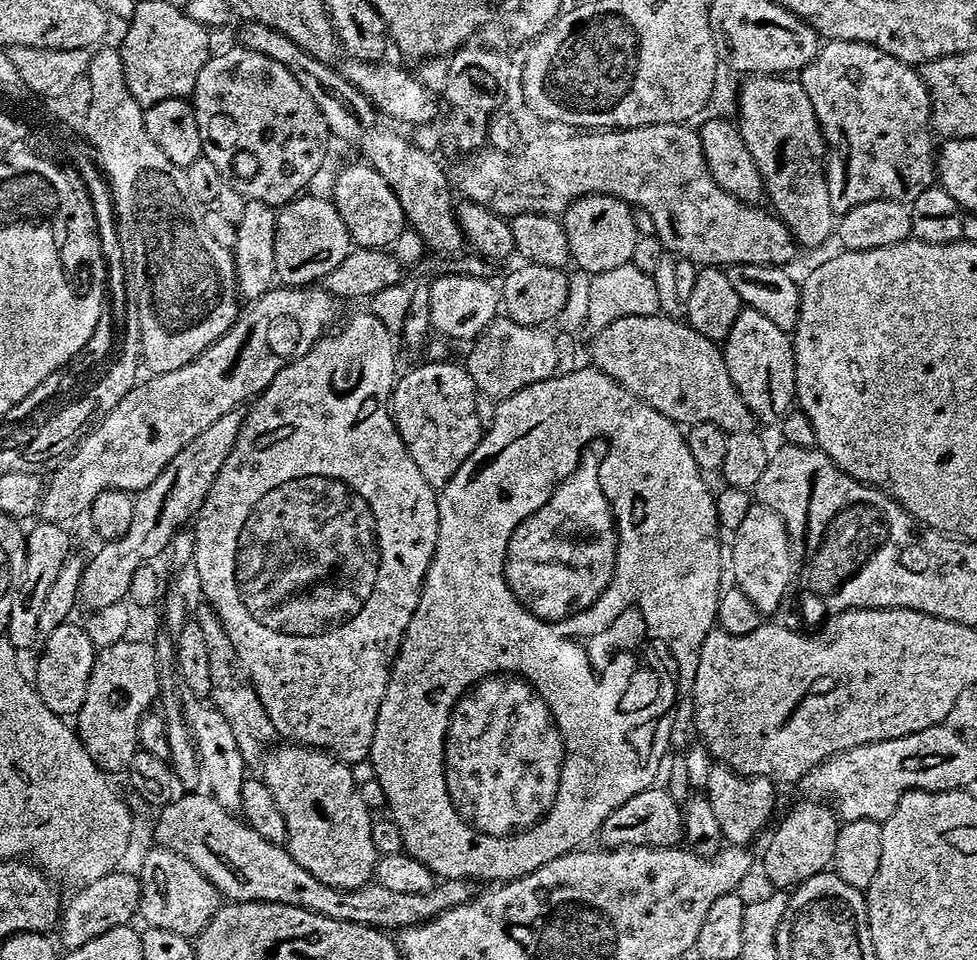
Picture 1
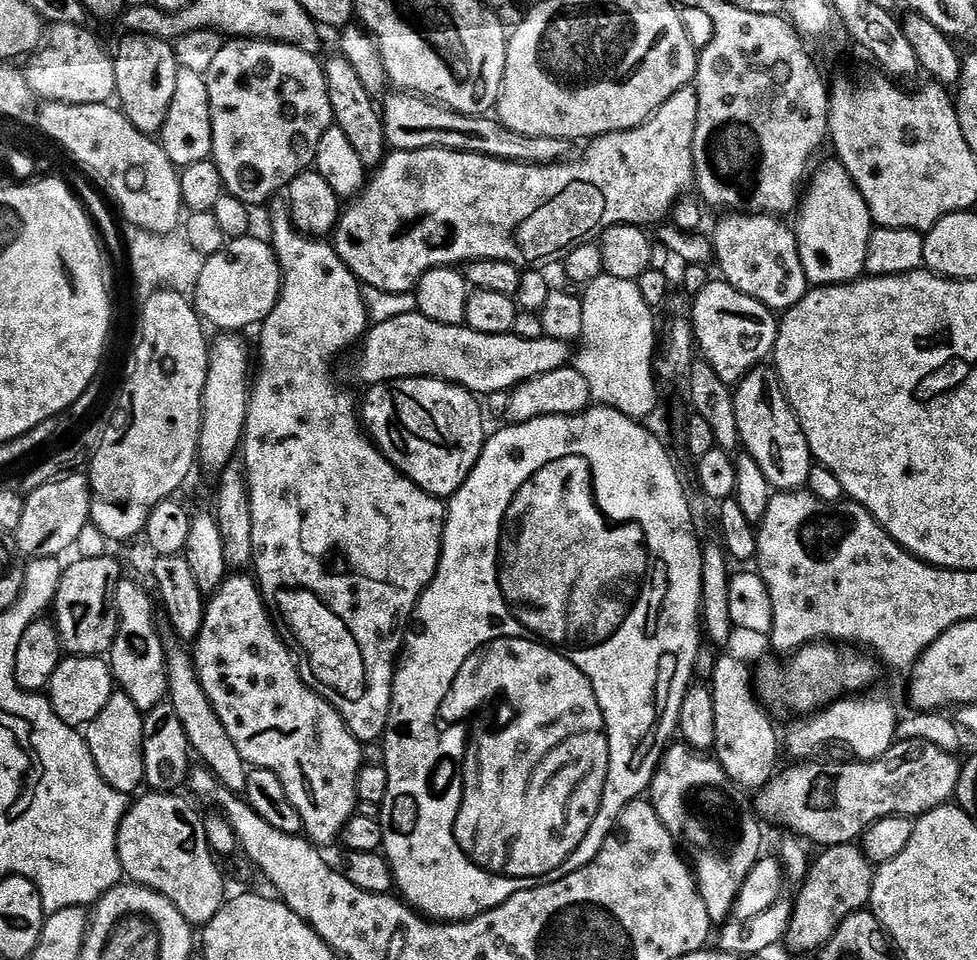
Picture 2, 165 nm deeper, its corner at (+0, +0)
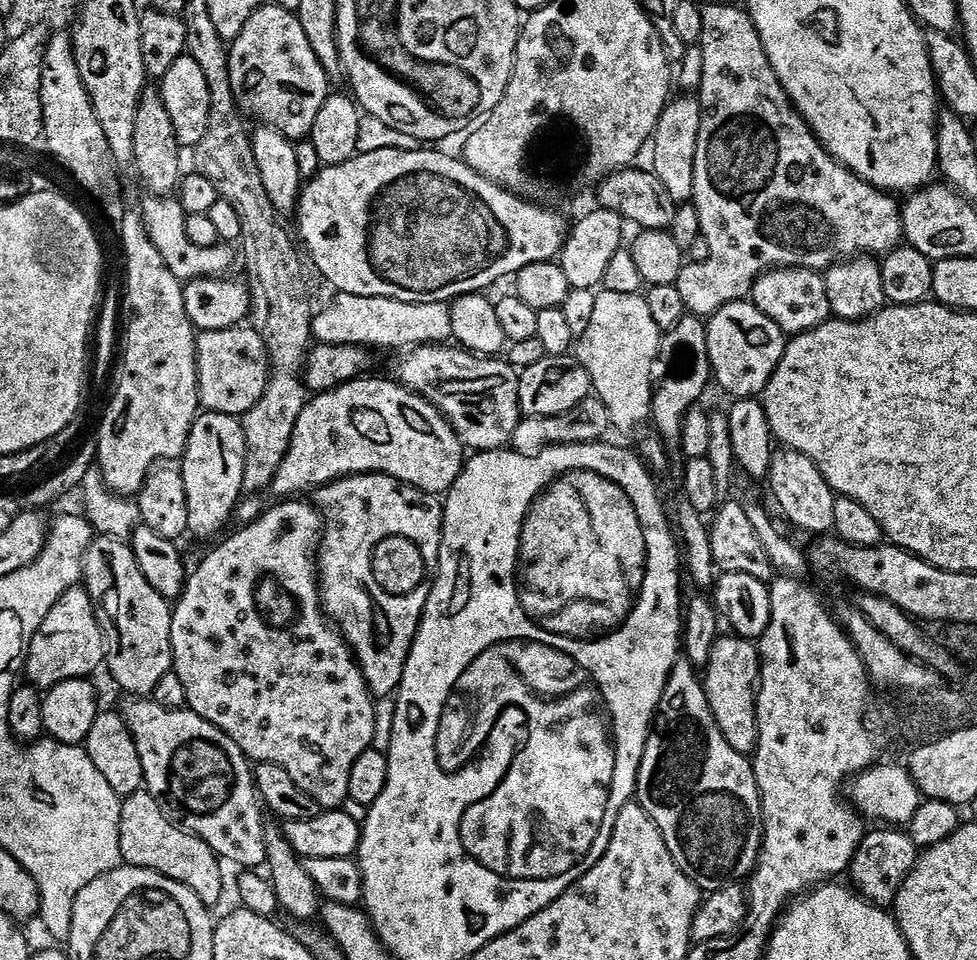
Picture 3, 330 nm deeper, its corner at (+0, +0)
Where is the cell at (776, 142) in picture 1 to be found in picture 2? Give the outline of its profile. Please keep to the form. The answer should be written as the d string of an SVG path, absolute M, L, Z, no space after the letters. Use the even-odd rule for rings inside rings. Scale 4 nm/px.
M824 164L814 172L811 173L812 181L810 176L806 191L799 201L794 223L802 270L812 286L849 284L865 275L866 246L872 237L874 221L858 186L843 164Z

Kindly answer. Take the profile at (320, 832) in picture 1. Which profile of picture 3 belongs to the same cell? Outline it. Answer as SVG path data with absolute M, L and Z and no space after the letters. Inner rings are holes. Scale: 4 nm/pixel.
M292 498L287 502L277 503L280 504L277 508L272 508L269 512L267 509L259 518L245 523L248 525L241 532L236 532L229 540L222 541L197 568L194 568L188 577L188 583L184 586L183 594L175 601L172 609L172 671L178 674L178 678L182 678L182 686L186 686L187 707L206 718L206 722L218 726L230 738L234 738L234 742L238 742L249 761L282 766L282 770L286 770L286 774L290 774L290 778L294 778L294 782L298 782L298 786L306 790L306 794L310 794L310 798L314 798L314 802L318 802L321 809L336 810L343 805L340 803L348 800L351 767L365 750L372 747L376 700L372 691L368 689L364 671L356 663L350 644L332 629L331 622L324 617L322 588L318 583L318 576L316 580L318 568L314 563L314 550L319 549L322 539L322 517L311 503L299 504L298 501L299 499Z

